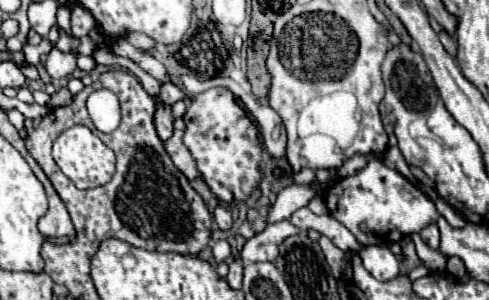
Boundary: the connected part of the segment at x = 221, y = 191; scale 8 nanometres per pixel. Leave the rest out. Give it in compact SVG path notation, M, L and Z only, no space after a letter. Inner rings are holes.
M211 88L199 96L195 96L183 116L187 122L185 130L185 146L197 160L197 168L201 170L203 180L209 184L211 192L231 206L253 194L263 178L265 158L261 154L259 132L249 114L237 104L233 92L229 88Z

